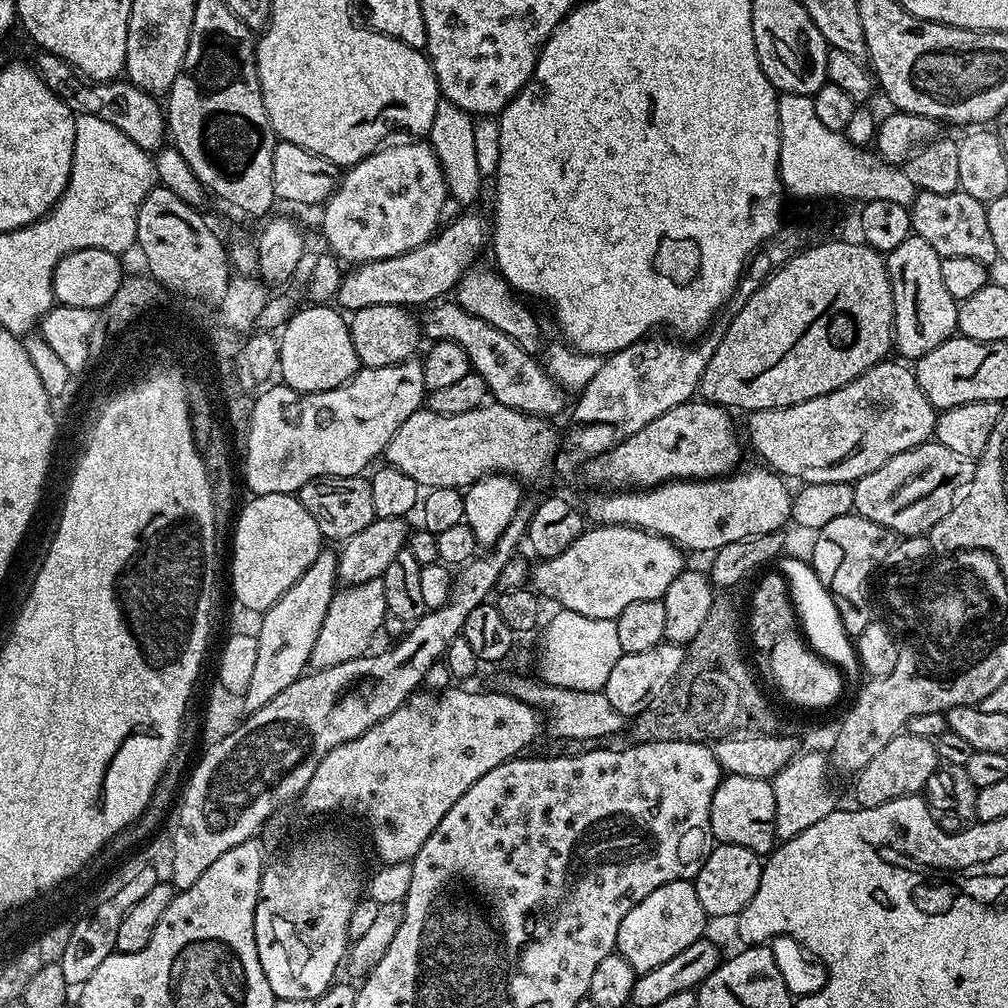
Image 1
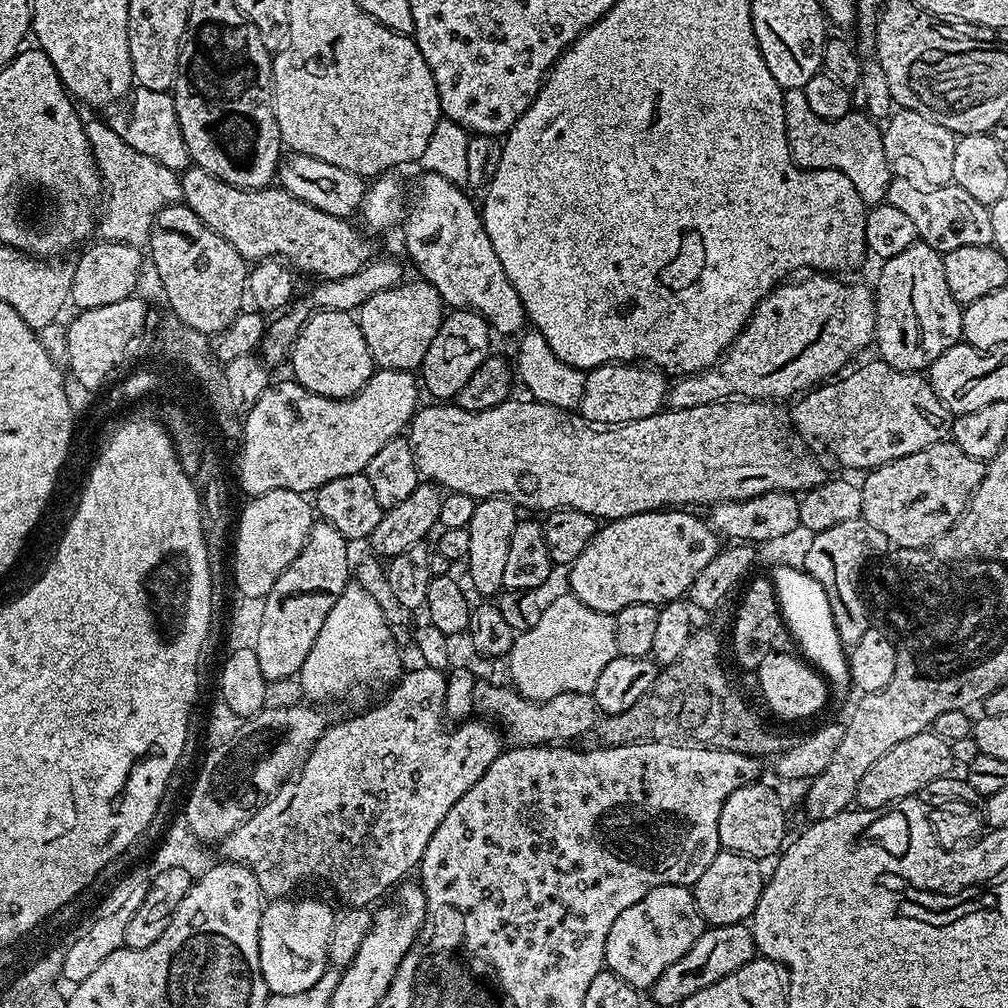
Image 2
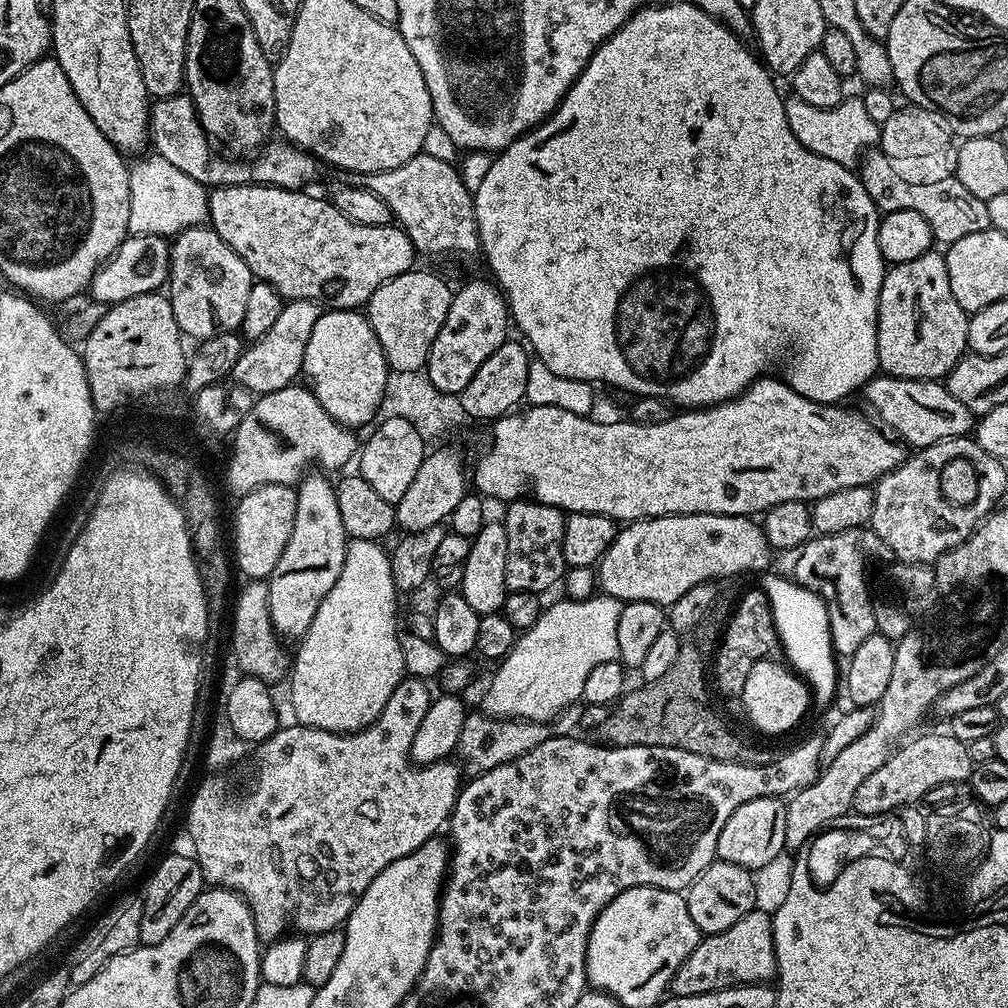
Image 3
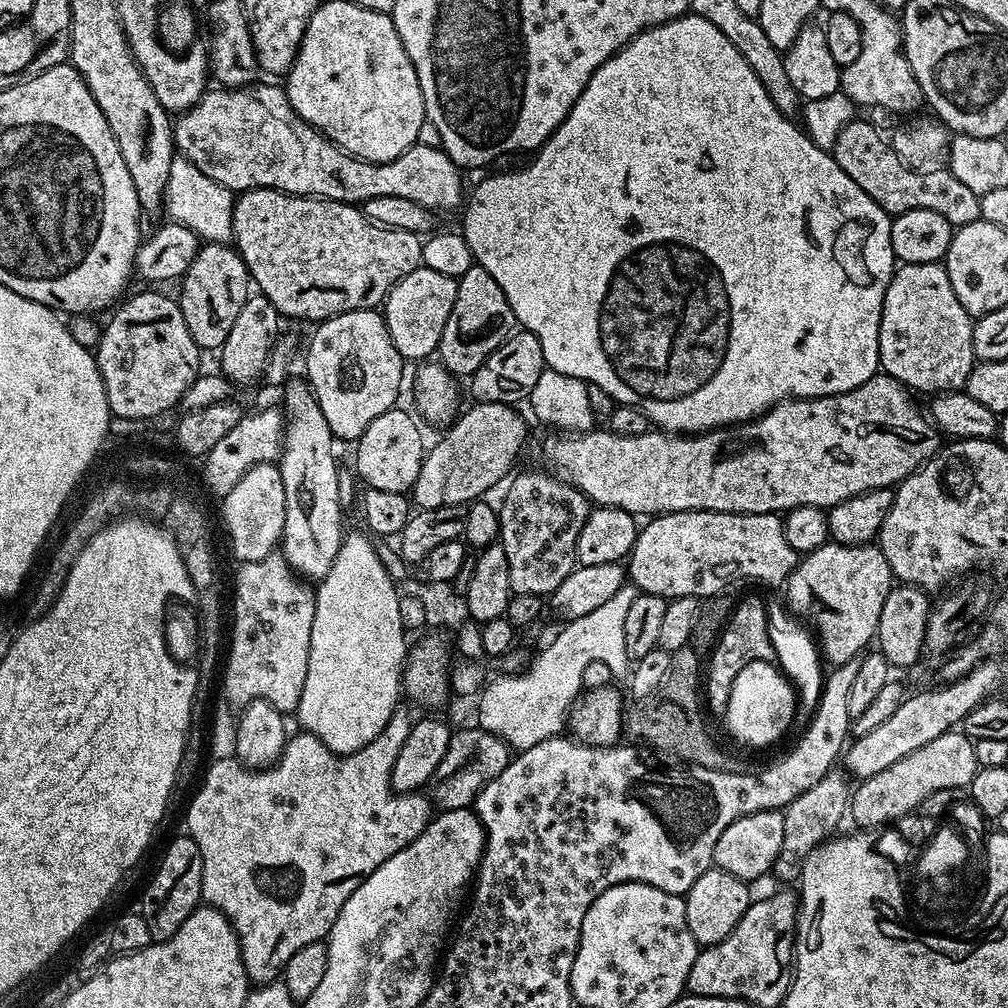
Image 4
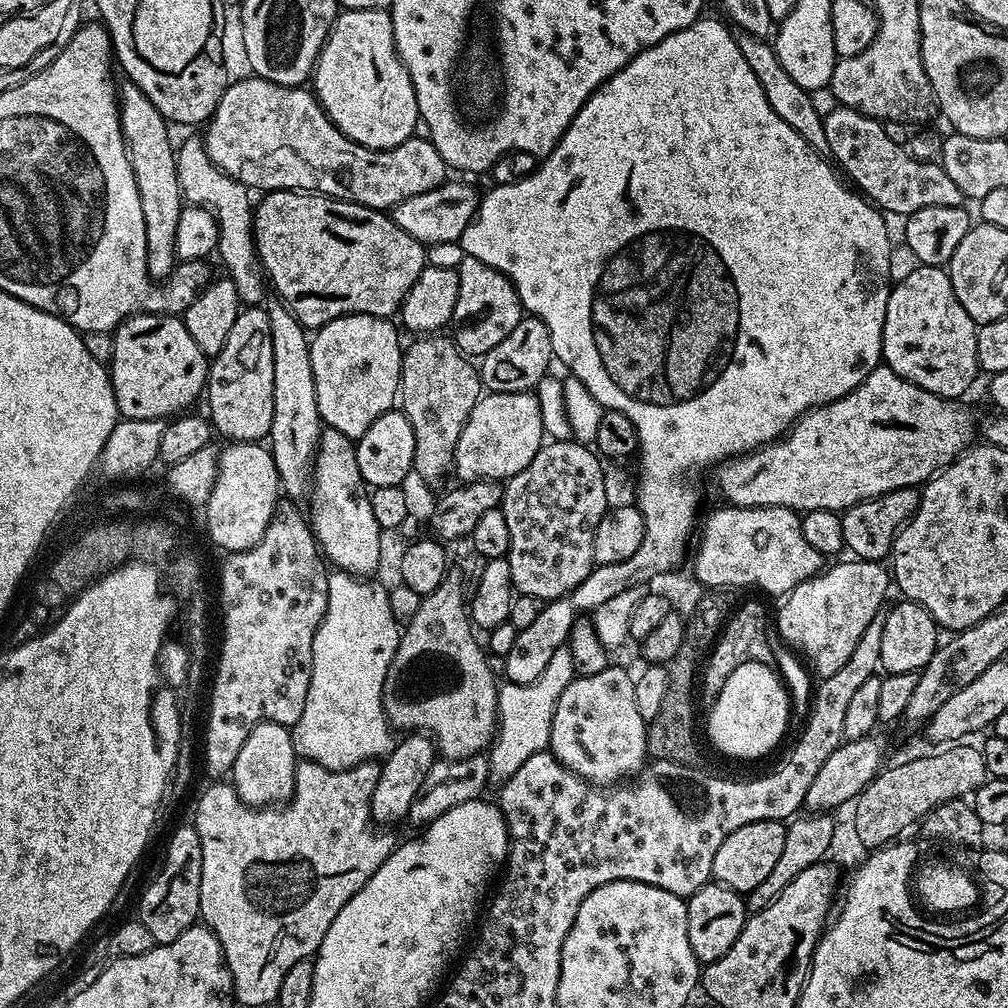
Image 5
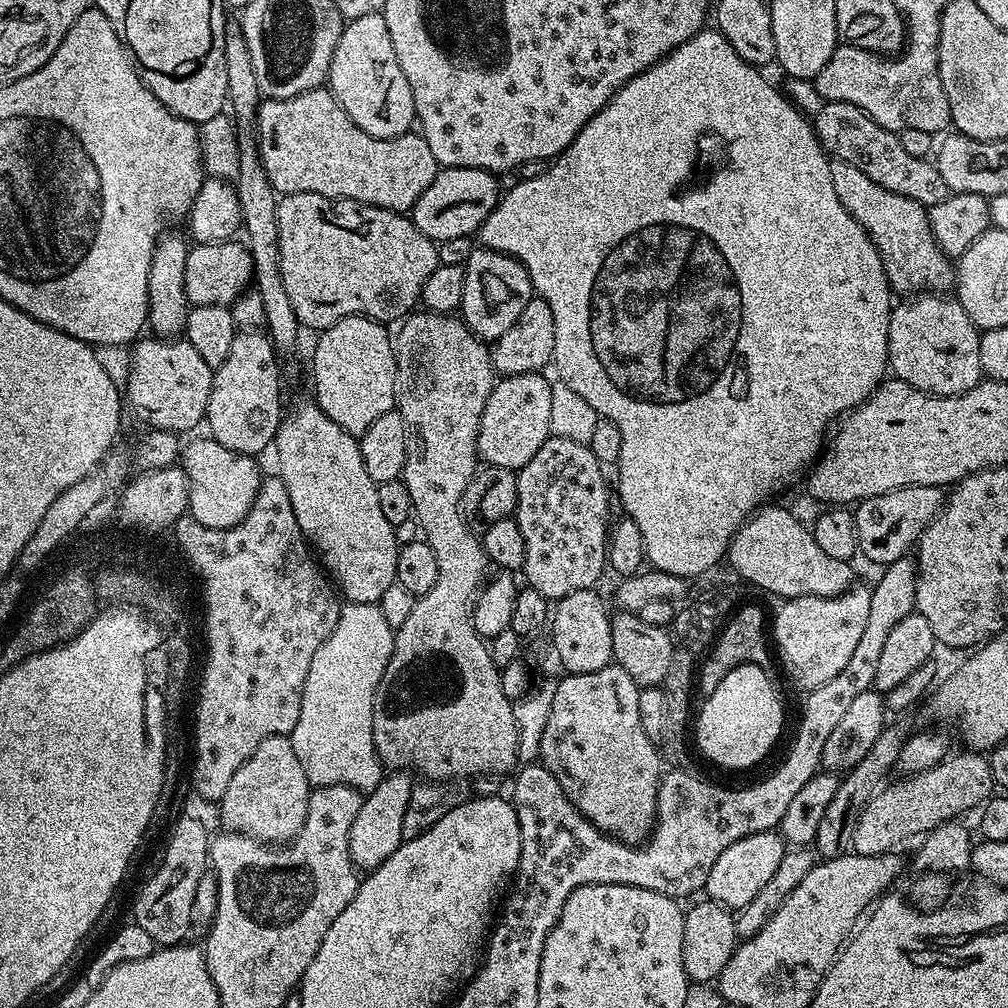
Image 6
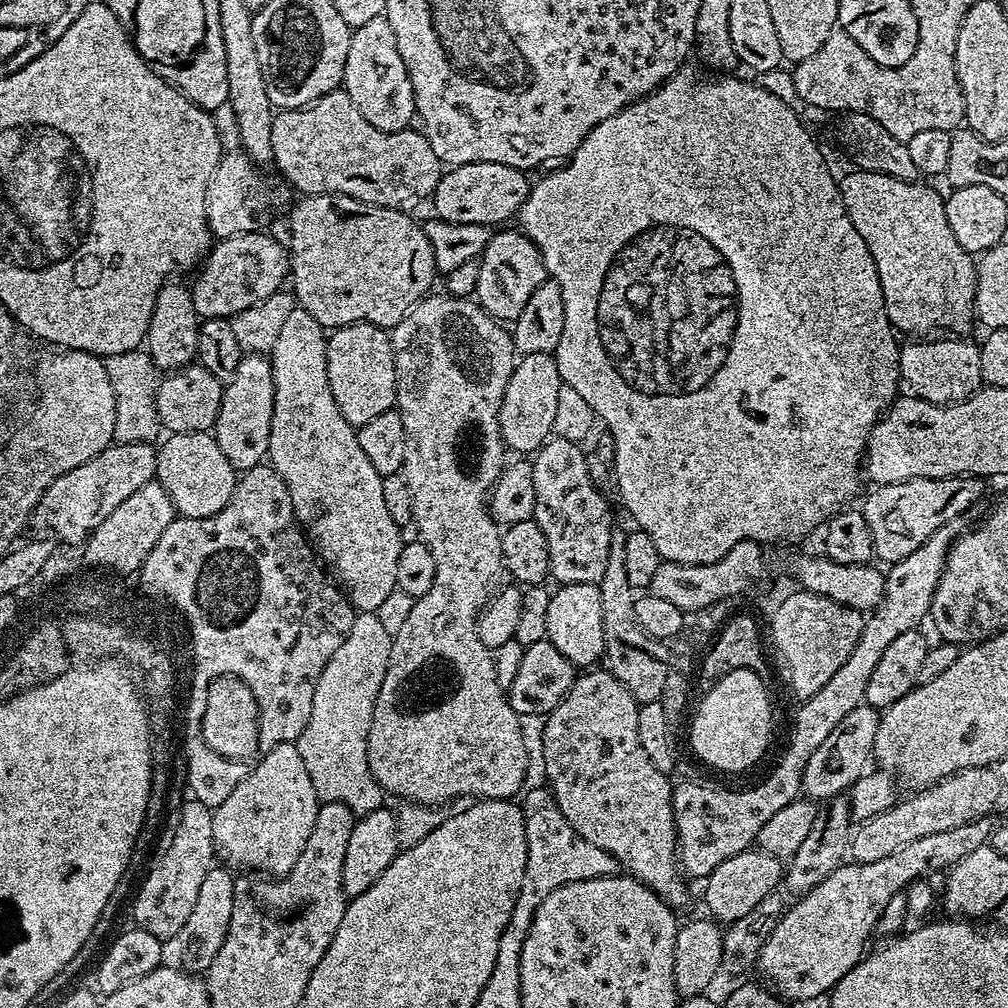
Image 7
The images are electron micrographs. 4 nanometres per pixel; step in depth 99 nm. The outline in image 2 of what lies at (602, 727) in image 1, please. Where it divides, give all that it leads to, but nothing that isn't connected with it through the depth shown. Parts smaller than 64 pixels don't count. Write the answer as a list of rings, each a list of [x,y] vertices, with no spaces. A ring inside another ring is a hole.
[[[483,678],[477,679],[473,706],[481,717],[491,718],[501,729],[508,728],[506,740],[509,745],[556,746],[561,742],[571,742],[578,738],[597,722],[598,709],[595,698],[589,693],[571,692],[558,694],[549,700],[527,700],[521,692],[507,683],[504,684],[495,684],[494,681]]]

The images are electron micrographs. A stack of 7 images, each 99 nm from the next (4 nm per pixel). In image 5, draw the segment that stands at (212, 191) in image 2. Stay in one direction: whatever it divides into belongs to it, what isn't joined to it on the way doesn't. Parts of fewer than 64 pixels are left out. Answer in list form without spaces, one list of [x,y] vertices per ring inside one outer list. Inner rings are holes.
[[[295,190],[268,192],[261,196],[264,197],[258,200],[252,213],[252,234],[256,242],[256,253],[260,256],[260,265],[264,267],[264,275],[271,291],[273,288],[280,295],[277,296],[279,303],[292,311],[294,318],[298,318],[298,322],[305,330],[315,330],[324,324],[329,324],[334,318],[353,316],[354,314],[392,318],[399,313],[400,305],[404,303],[410,286],[414,286],[414,282],[418,282],[418,274],[422,274],[422,270],[426,266],[426,248],[414,238],[410,238],[410,234],[406,234],[406,230],[402,230],[402,226],[395,224],[387,211],[353,204],[351,200],[337,200],[331,196]]]

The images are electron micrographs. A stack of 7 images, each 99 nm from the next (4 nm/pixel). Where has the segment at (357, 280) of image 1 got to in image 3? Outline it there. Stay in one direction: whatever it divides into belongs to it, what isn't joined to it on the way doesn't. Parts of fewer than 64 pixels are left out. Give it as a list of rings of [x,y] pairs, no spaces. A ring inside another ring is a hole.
[[[312,300],[287,301],[266,334],[243,349],[241,357],[229,372],[231,381],[256,396],[291,387],[295,383],[294,378],[298,378],[303,371],[307,343],[321,311],[321,305]]]

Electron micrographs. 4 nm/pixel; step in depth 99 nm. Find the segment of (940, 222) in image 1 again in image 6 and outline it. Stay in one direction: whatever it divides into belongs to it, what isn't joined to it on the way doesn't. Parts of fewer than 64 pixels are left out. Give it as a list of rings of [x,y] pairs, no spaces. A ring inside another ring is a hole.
[[[827,101],[814,117],[814,131],[821,148],[829,157],[858,166],[870,182],[878,182],[886,190],[902,198],[910,198],[923,208],[930,209],[950,195],[942,174],[928,158],[914,158],[902,150],[902,142],[895,132],[887,132],[871,120],[858,106],[850,102]]]

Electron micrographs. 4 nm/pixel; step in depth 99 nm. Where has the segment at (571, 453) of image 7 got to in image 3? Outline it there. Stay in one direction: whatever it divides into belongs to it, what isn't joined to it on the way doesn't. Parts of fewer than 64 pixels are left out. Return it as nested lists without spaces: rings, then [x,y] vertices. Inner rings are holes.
[[[527,498],[513,500],[507,508],[502,523],[507,536],[506,584],[511,592],[537,594],[556,585],[563,579],[566,565],[562,558],[561,540],[565,533],[565,513],[540,501]]]

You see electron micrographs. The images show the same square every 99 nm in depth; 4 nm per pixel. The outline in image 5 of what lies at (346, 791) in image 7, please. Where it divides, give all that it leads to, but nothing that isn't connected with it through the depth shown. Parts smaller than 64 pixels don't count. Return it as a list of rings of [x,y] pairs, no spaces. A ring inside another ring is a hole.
[[[339,570],[329,575],[326,614],[314,634],[306,710],[302,710],[302,718],[298,718],[298,722],[290,728],[297,757],[313,760],[318,762],[318,766],[326,766],[330,770],[346,770],[359,764],[379,761],[394,747],[394,732],[384,712],[384,683],[402,628],[390,610],[388,588],[374,581]]]

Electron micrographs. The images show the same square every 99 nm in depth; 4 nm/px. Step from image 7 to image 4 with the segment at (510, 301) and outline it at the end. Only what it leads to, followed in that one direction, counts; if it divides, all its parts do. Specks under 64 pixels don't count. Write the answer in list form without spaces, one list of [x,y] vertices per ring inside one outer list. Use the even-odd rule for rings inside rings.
[[[474,266],[470,270],[466,270],[466,274],[460,276],[456,285],[458,294],[454,298],[454,310],[450,314],[450,318],[446,318],[446,330],[442,330],[438,360],[453,376],[471,378],[478,370],[478,366],[482,366],[482,362],[486,362],[486,358],[490,354],[494,354],[494,350],[498,350],[498,346],[502,346],[502,342],[512,335],[517,327],[517,322],[510,310],[510,302],[506,302],[506,294],[502,294],[502,286],[498,286],[498,282],[494,282],[494,278],[490,278],[490,274],[485,268]]]

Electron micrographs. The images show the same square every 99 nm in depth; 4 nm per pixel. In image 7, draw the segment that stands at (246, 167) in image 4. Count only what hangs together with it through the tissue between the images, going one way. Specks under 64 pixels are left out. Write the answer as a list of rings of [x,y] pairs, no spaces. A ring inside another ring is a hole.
[[[343,90],[318,98],[307,108],[277,111],[270,142],[275,171],[304,196],[339,194],[377,208],[411,213],[431,197],[442,175],[438,154],[430,150],[423,132],[387,132],[370,126]]]

